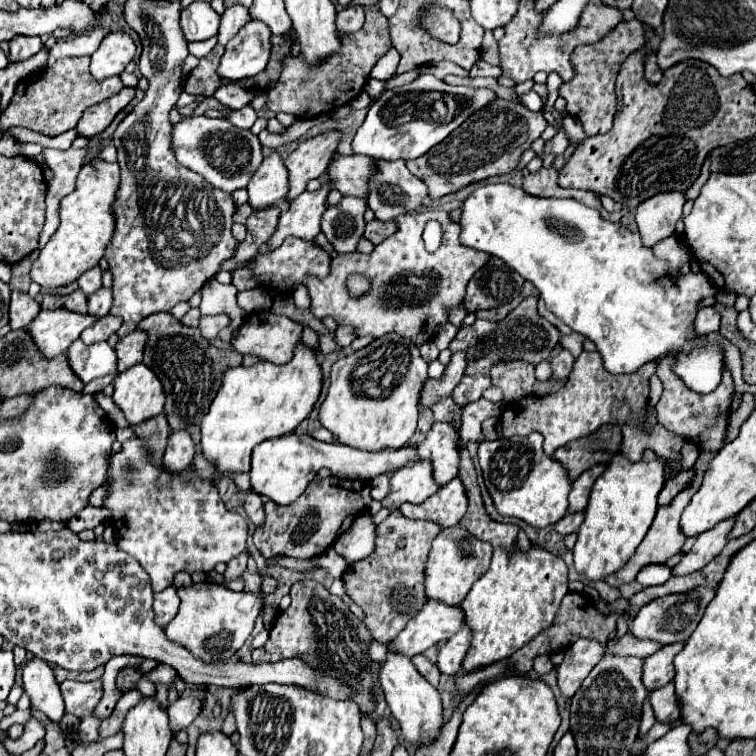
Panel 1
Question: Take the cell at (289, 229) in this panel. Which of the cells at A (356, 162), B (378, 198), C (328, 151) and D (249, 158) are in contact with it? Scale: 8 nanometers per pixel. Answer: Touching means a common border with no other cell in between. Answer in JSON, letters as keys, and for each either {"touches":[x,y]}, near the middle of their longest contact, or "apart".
{"A":{"touches":[329,183]},"B":"apart","C":{"touches":[297,196]},"D":"apart"}

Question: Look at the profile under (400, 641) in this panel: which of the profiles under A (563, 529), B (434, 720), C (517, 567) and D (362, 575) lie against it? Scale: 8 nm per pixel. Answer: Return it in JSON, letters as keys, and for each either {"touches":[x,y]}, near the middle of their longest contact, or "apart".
{"A":"apart","B":{"touches":[400,653]},"C":{"touches":[463,616]},"D":{"touches":[407,622]}}

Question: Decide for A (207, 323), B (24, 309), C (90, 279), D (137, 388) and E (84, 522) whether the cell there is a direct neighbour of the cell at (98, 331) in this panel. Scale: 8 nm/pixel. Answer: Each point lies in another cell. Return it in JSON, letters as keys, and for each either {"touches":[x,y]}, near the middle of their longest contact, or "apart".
{"A":"apart","B":"apart","C":"apart","D":"apart","E":"apart"}

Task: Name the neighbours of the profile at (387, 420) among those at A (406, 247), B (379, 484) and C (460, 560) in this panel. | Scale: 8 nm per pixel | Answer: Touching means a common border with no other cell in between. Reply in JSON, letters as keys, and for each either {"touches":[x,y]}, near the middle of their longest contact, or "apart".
{"A":{"touches":[399,335]},"B":"apart","C":"apart"}

